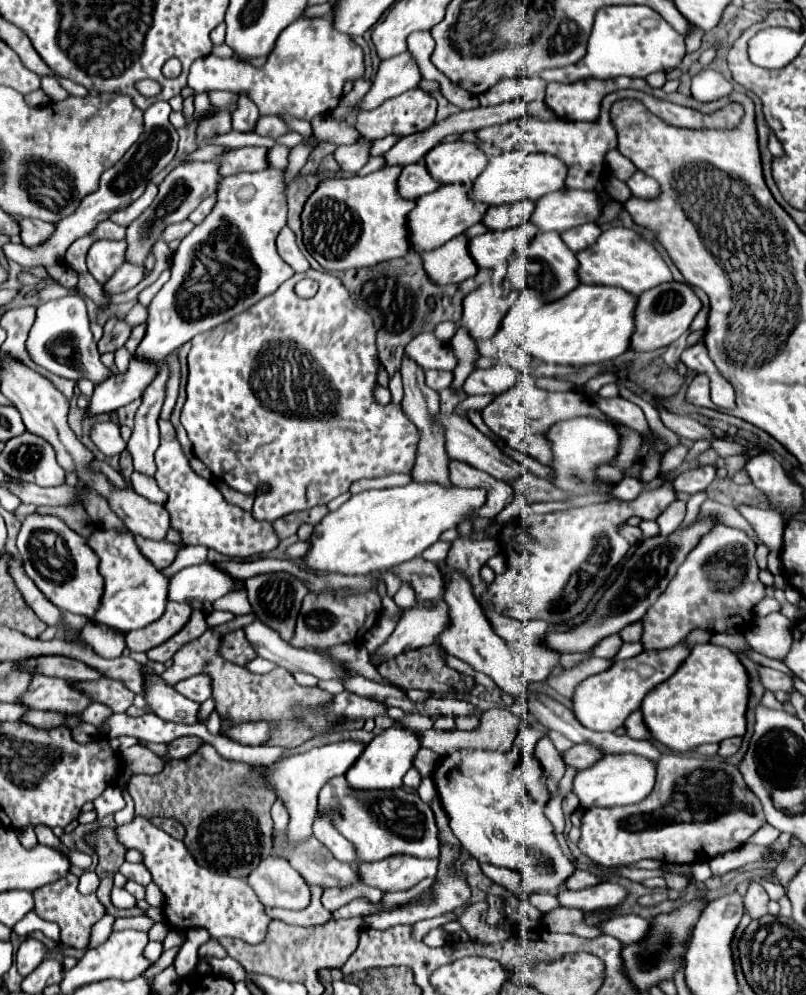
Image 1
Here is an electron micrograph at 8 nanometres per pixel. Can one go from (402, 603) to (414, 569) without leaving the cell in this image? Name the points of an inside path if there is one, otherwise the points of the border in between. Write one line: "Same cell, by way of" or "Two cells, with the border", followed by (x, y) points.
Two cells, with the border (402, 583), (409, 584), (409, 586), (411, 586), (411, 588), (415, 590), (415, 594), (417, 595), (418, 601)

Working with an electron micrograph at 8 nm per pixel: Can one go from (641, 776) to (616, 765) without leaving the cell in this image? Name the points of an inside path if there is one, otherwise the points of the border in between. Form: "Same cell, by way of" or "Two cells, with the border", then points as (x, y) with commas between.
Same cell, by way of (633, 770)

